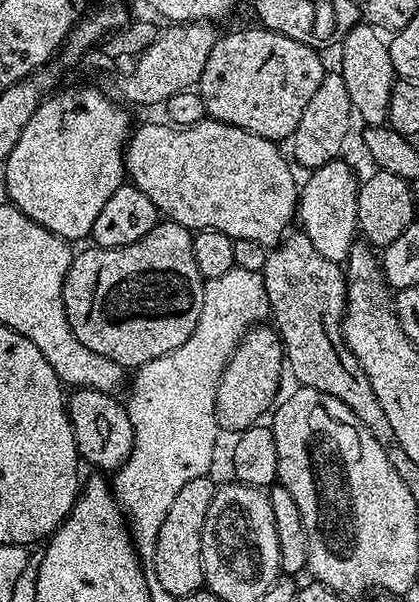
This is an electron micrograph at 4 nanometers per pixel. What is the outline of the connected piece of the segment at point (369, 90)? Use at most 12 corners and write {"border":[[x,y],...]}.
{"border":[[359,22],[339,71],[356,119],[389,119],[395,73],[386,37]]}

